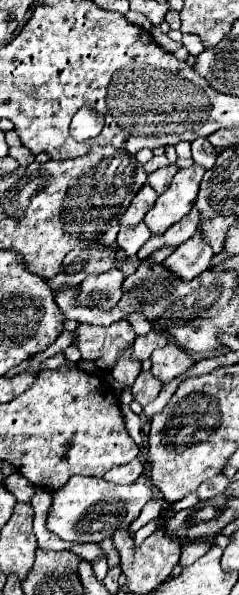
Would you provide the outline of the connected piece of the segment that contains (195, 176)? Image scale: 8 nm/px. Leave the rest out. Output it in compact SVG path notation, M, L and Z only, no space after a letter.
M198 164L176 172L168 190L158 196L154 208L148 210L148 214L144 216L144 222L154 236L164 234L172 224L176 224L190 212L204 172L206 168Z

